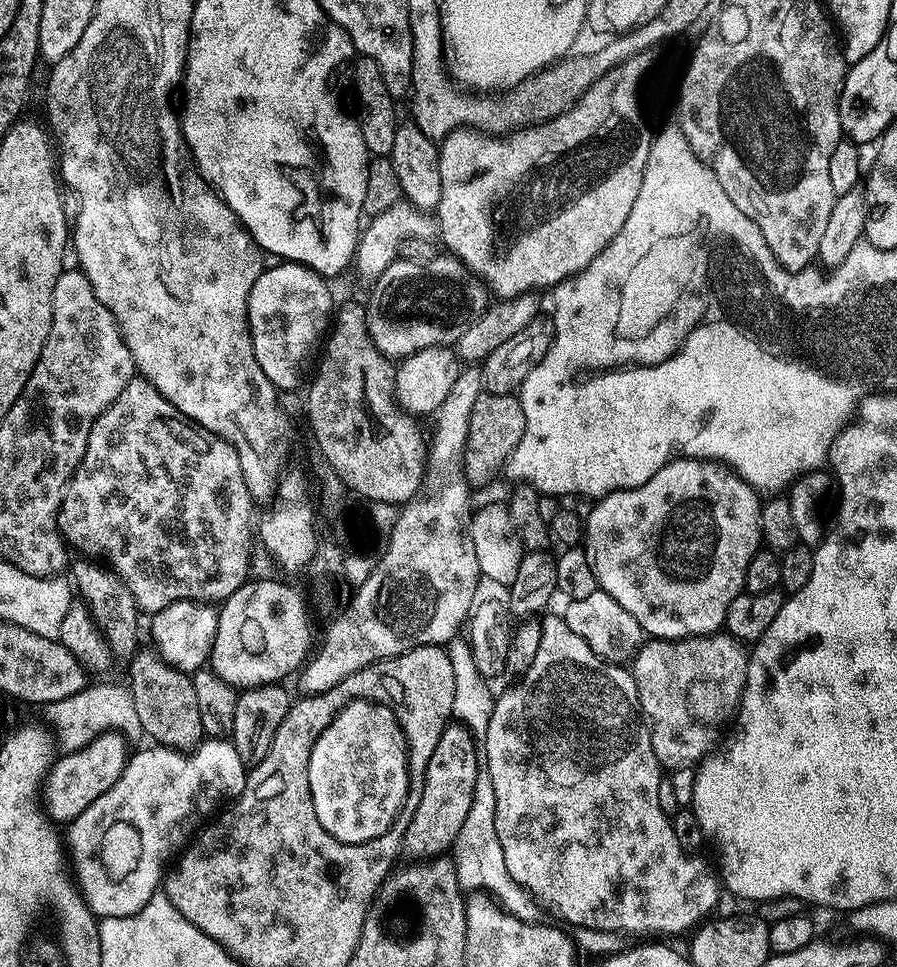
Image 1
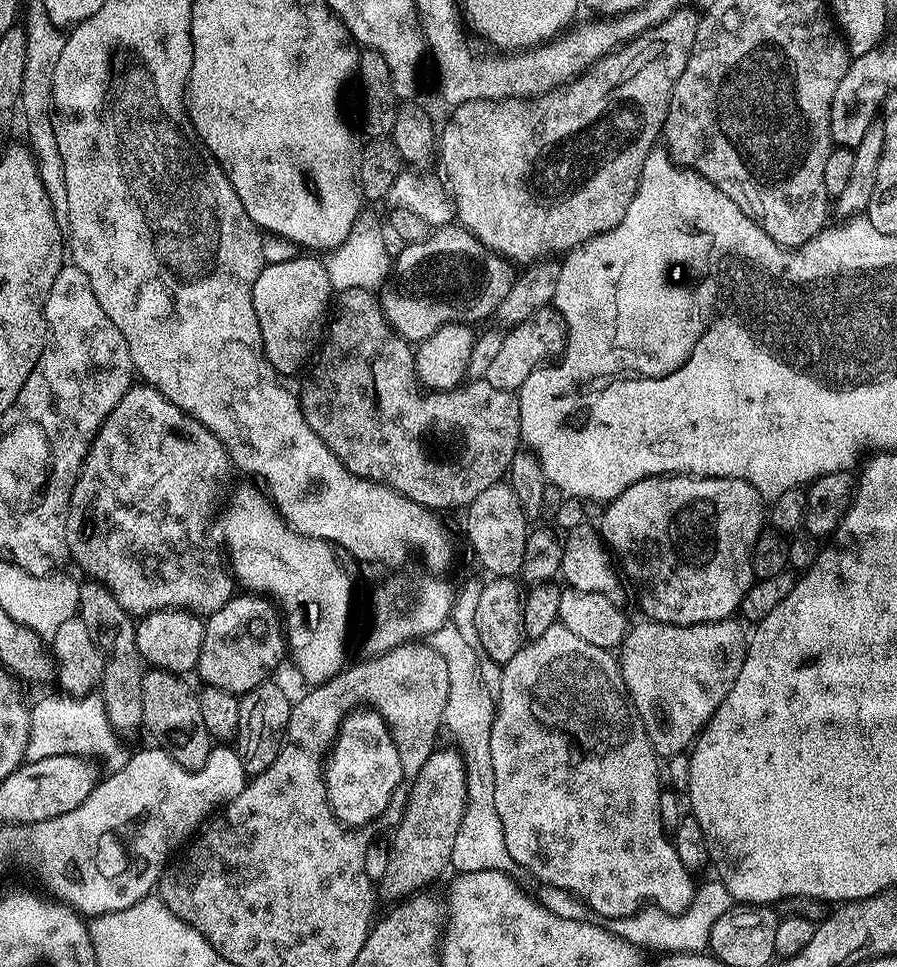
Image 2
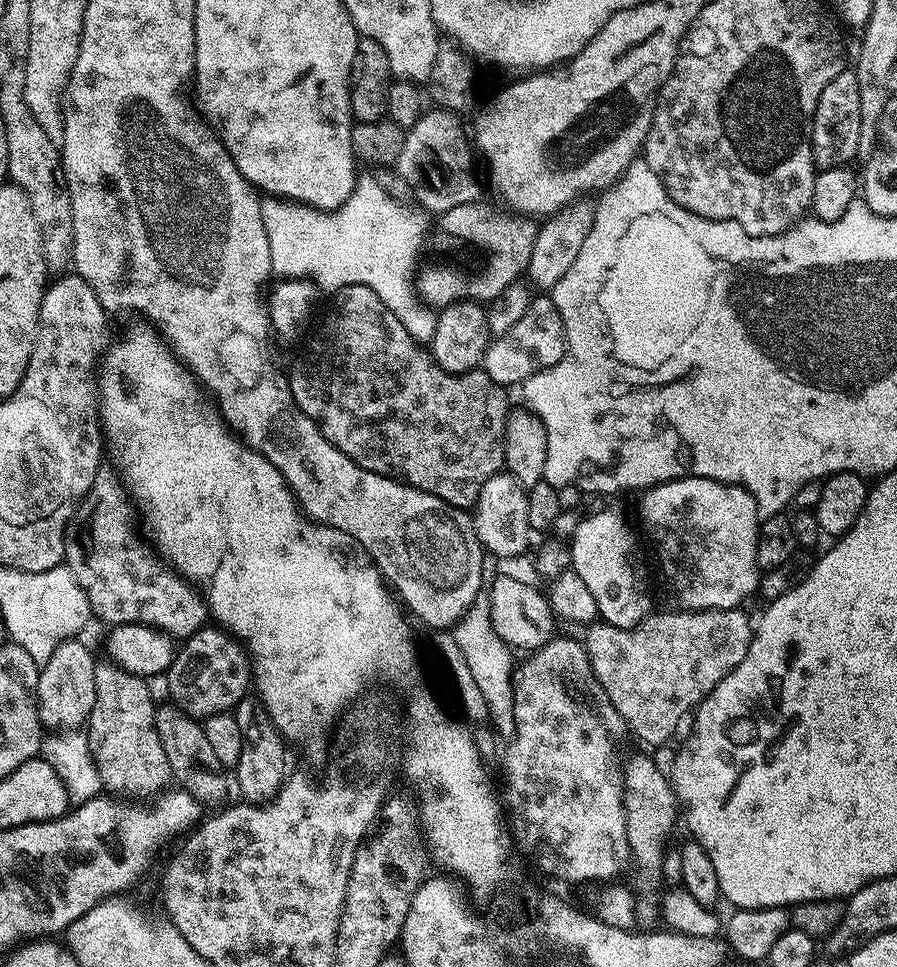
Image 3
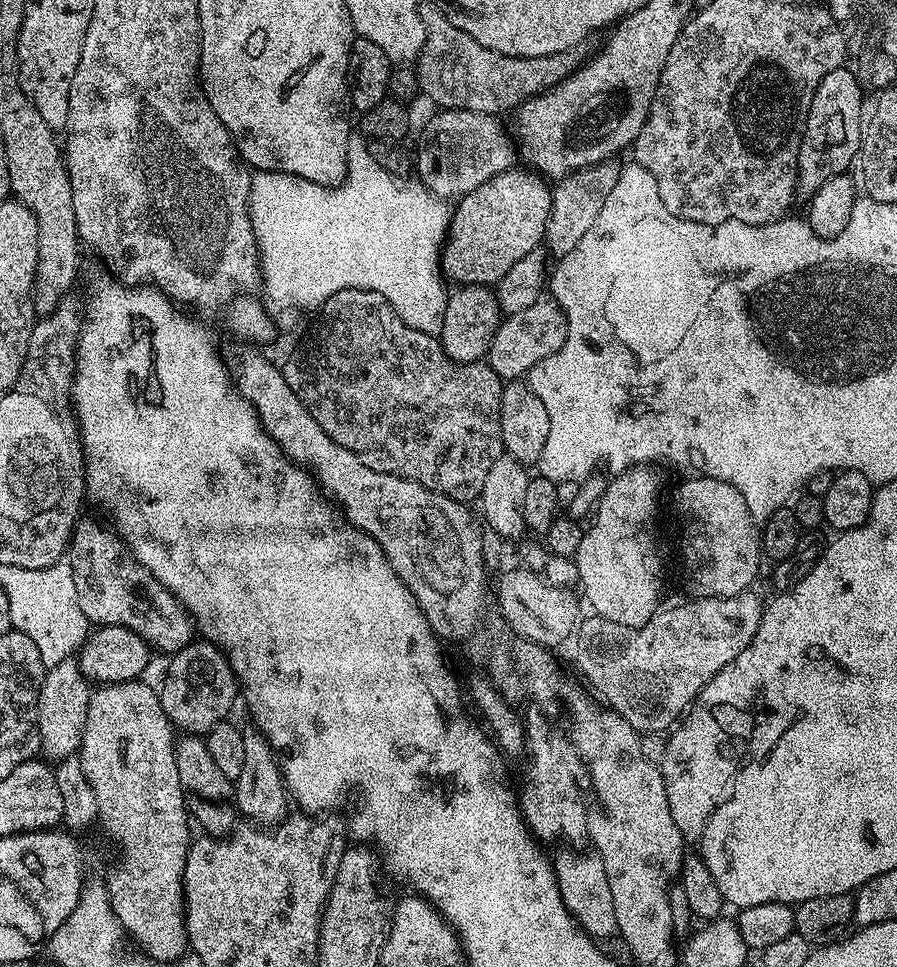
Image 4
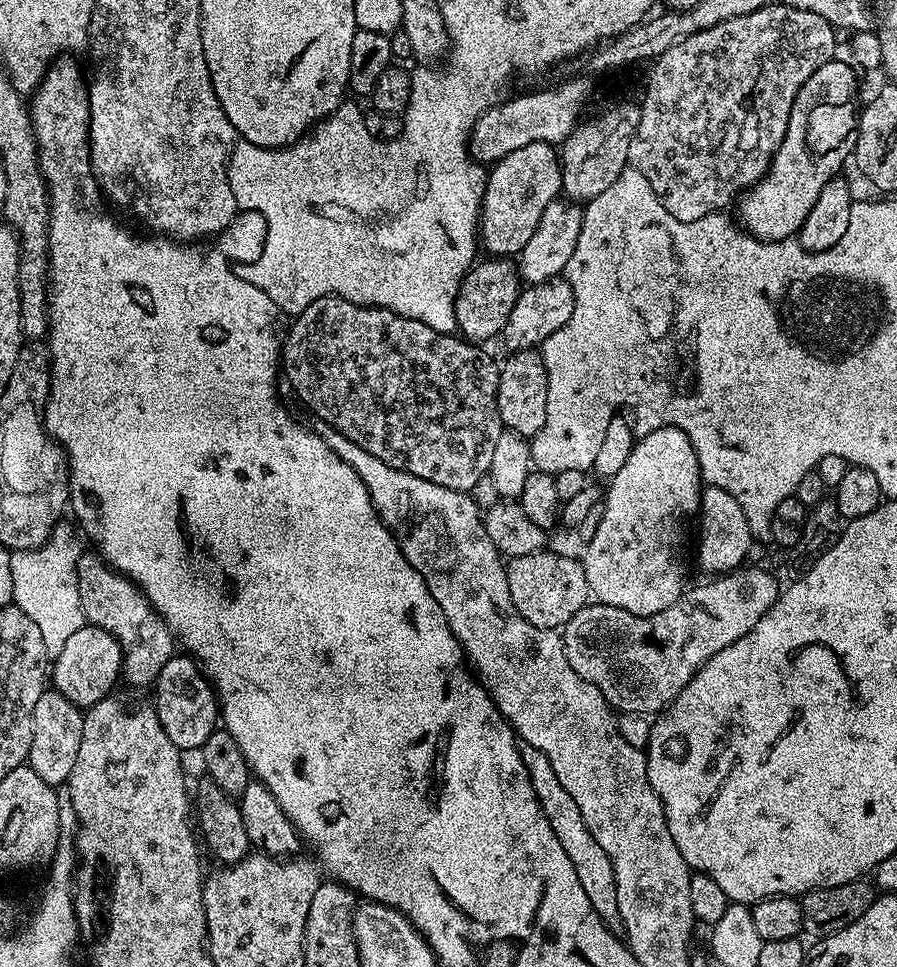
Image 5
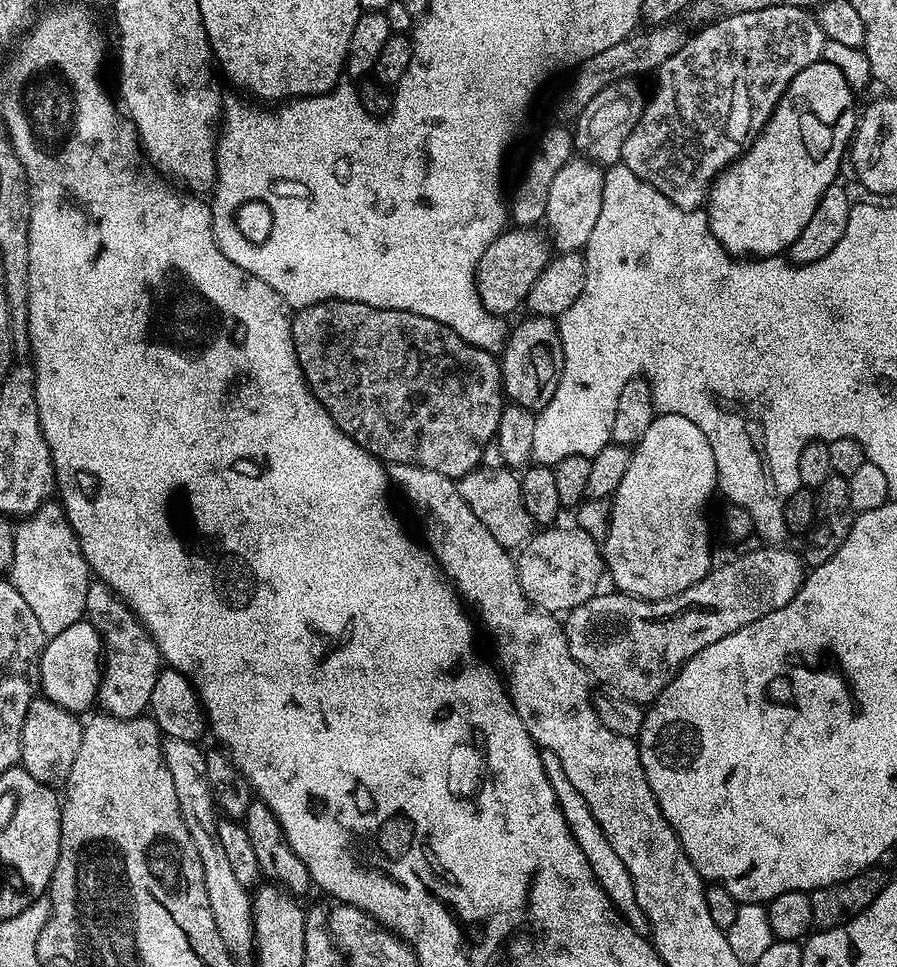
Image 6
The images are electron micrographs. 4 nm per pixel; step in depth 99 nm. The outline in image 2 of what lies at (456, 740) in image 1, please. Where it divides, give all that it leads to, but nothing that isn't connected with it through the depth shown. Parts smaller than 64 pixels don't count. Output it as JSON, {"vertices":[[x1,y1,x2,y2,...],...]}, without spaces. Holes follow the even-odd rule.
{"vertices":[[437,747,435,752,426,758,422,770,410,782,412,788,408,792,408,801,404,804,404,813,400,816,400,825,392,836,392,849,388,852,388,861,384,864,384,877,378,880,378,892,389,896,392,902,400,902,405,898,417,895,427,884,432,884,444,871,449,871,454,850,454,838,458,834,458,826,464,817,464,807,468,801,466,794,466,774,464,763,455,747]]}

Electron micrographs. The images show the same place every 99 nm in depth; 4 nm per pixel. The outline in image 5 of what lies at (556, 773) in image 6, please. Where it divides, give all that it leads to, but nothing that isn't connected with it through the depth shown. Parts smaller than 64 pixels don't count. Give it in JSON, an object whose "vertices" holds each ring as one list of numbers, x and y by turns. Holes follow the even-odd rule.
{"vertices":[[524,744,520,748,520,753,524,759,524,765,532,775,532,785,536,790,536,797,540,799,540,804,548,815,552,829,558,834,562,848,570,854,570,860,574,862,574,870,578,874,578,882,582,882,582,890,586,890,586,896,590,898,596,913,604,919,605,924,615,925,620,920,620,914,619,906,616,905,615,870,611,858,595,841,594,834,587,829,582,811,578,808,578,802,574,802,569,791,562,786,546,754,529,744]]}

